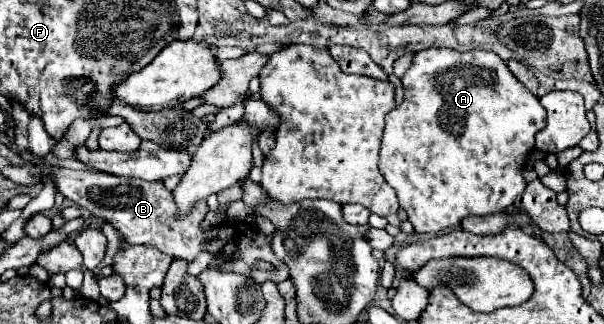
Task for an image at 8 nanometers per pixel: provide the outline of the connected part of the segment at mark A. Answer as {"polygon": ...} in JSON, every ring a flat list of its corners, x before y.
{"polygon":[[423,49,415,55,411,67,407,69,407,73,401,79,403,83,403,103,397,105,393,111,387,113,385,117,385,131,383,131,383,139,381,139,381,149,379,149,379,171,385,177,385,181,397,191,399,197,399,205,407,211,409,221,413,223,417,233,443,233,449,227,459,225,465,217,469,215,489,215,489,213,499,213,505,211,507,207,513,205,515,197,525,191,527,183,523,179,523,169,527,163,529,153,535,147,535,133,541,131,545,127,545,109,539,103,539,97,533,97,531,91,521,85,515,75,509,71,507,63,493,51,483,51,483,49,475,49,475,51,453,51,453,49]]}

